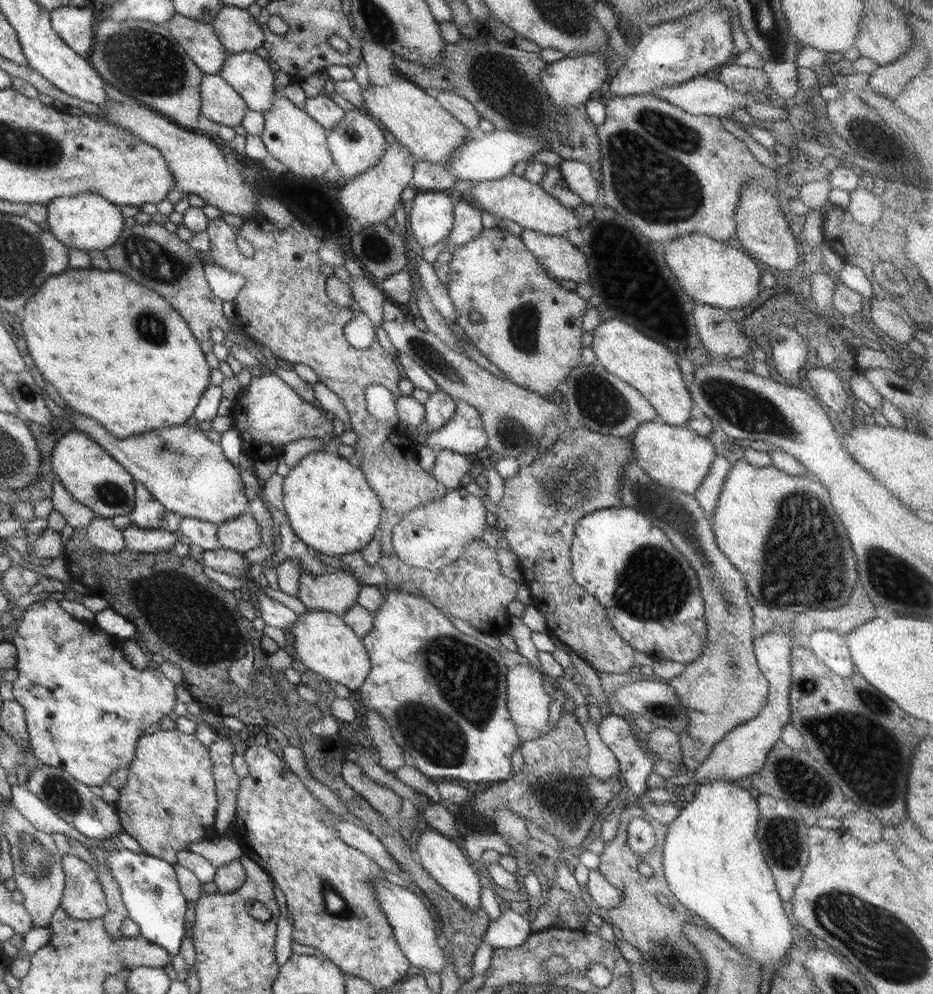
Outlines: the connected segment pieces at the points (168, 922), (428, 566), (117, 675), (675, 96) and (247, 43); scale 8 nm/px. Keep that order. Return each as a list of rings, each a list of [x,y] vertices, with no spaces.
[[[123,846],[106,855],[110,874],[121,888],[129,918],[139,926],[141,936],[150,943],[164,948],[171,957],[180,953],[184,937],[189,936],[189,925],[184,921],[187,901],[180,890],[178,876],[172,864],[144,853],[134,853]]]
[[[460,486],[456,490],[448,491],[446,497],[431,501],[407,514],[392,530],[392,547],[398,559],[415,570],[440,570],[459,560],[459,557],[464,554],[466,545],[472,539],[482,538],[490,519],[483,500],[469,494],[464,487]]]
[[[43,600],[31,604],[22,615],[22,619],[16,628],[16,635],[12,639],[12,644],[16,646],[18,655],[15,668],[18,670],[18,678],[13,682],[13,695],[16,702],[24,708],[25,721],[29,736],[29,746],[33,756],[41,764],[61,768],[73,776],[76,780],[86,786],[102,786],[109,782],[108,776],[120,768],[128,767],[135,756],[136,743],[143,735],[146,728],[159,724],[160,720],[169,714],[176,705],[176,684],[163,675],[160,671],[138,670],[131,665],[122,652],[121,640],[115,635],[101,631],[94,622],[85,622],[76,620],[69,612],[66,612],[60,605],[59,601]]]
[[[709,75],[694,77],[673,88],[656,88],[653,95],[670,104],[680,106],[692,115],[730,116],[736,109],[747,108],[756,102],[753,94],[739,94]]]
[[[223,7],[211,26],[230,55],[254,52],[263,46],[264,32],[246,9]]]

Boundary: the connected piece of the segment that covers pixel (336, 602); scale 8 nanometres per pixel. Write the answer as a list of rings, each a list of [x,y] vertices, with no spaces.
[[[345,572],[323,576],[302,573],[299,583],[300,590],[296,597],[305,604],[308,611],[328,611],[341,617],[357,602],[364,585],[364,582]]]

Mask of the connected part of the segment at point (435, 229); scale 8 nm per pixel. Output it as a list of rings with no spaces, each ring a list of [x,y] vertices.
[[[442,191],[417,192],[410,210],[409,222],[414,238],[422,248],[434,246],[448,238],[454,227],[455,199],[456,196],[448,196]]]

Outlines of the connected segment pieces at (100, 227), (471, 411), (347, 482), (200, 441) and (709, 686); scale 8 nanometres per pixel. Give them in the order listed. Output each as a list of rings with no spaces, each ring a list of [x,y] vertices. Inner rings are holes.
[[[84,191],[84,193],[72,195],[72,197],[52,199],[46,205],[46,210],[51,234],[54,234],[56,239],[68,248],[78,248],[85,252],[91,250],[104,252],[106,248],[116,243],[126,227],[124,225],[125,217],[122,215],[120,207],[92,191]]]
[[[455,399],[456,413],[446,426],[429,433],[422,445],[440,446],[457,454],[468,455],[481,452],[488,445],[485,428],[476,407]]]
[[[324,451],[308,454],[290,470],[283,482],[283,506],[291,528],[311,551],[337,559],[344,554],[361,551],[372,541],[382,524],[383,509],[380,500],[367,484],[361,468],[340,455]]]
[[[74,414],[72,420],[76,431],[88,434],[168,511],[182,518],[198,518],[218,525],[246,512],[249,501],[240,468],[232,464],[224,455],[221,445],[212,442],[200,428],[186,424],[164,427],[122,440],[112,437],[88,416]]]
[[[634,458],[620,483],[623,507],[630,506],[640,514],[645,514],[652,524],[664,531],[696,570],[705,602],[708,640],[704,650],[700,657],[685,665],[680,676],[669,681],[678,696],[678,702],[684,706],[686,716],[690,718],[687,730],[679,734],[687,771],[678,774],[676,778],[686,778],[682,780],[682,784],[686,784],[694,780],[694,771],[700,768],[713,746],[726,736],[726,732],[756,718],[766,706],[770,687],[754,654],[754,600],[748,596],[740,572],[719,549],[711,520],[702,511],[694,495],[660,485],[635,464]]]

